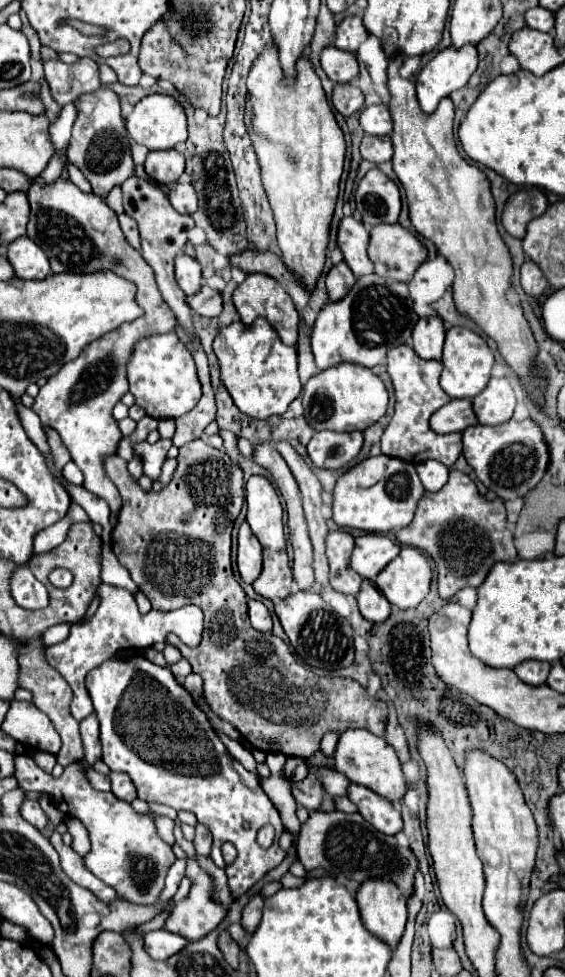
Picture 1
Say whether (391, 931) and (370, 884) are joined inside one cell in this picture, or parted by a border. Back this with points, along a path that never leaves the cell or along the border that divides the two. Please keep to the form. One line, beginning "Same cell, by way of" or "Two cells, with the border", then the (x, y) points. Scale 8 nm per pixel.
Same cell, by way of (378, 888)

